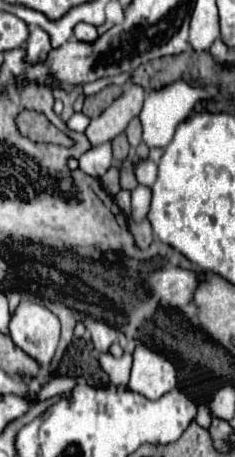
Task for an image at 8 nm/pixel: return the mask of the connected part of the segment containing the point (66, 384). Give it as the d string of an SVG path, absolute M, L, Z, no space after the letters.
M56 376L52 378L48 384L42 386L38 398L34 402L44 402L52 396L60 396L60 394L70 394L70 390L74 388L74 380L72 378L66 378L66 376Z

